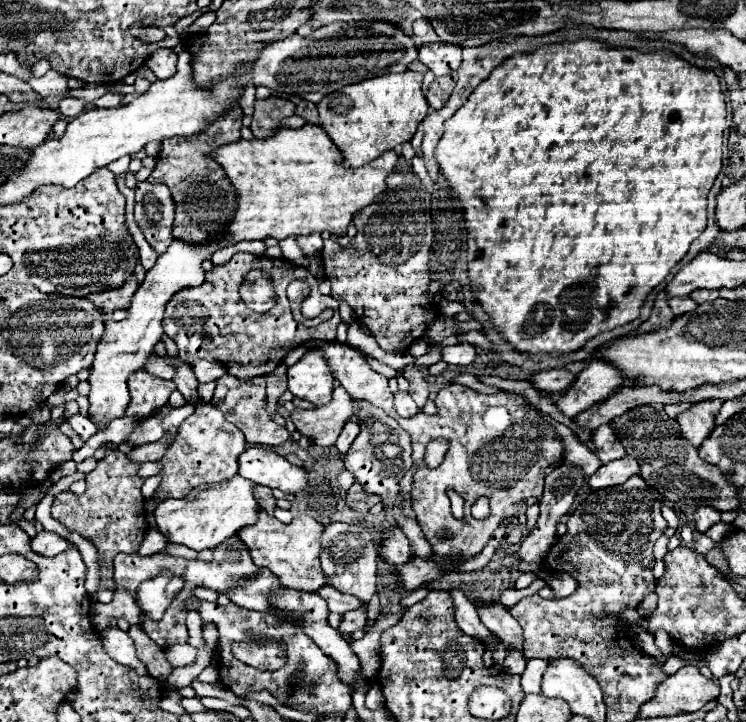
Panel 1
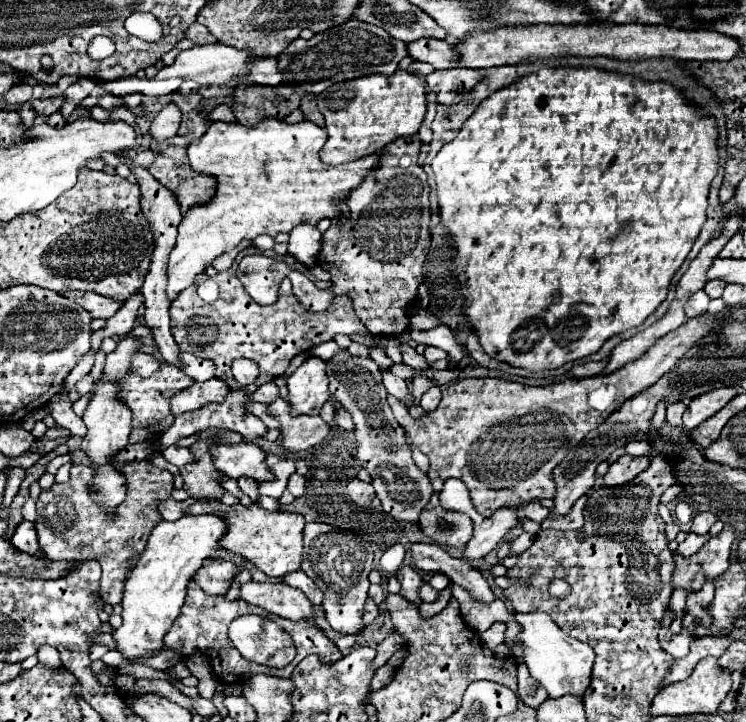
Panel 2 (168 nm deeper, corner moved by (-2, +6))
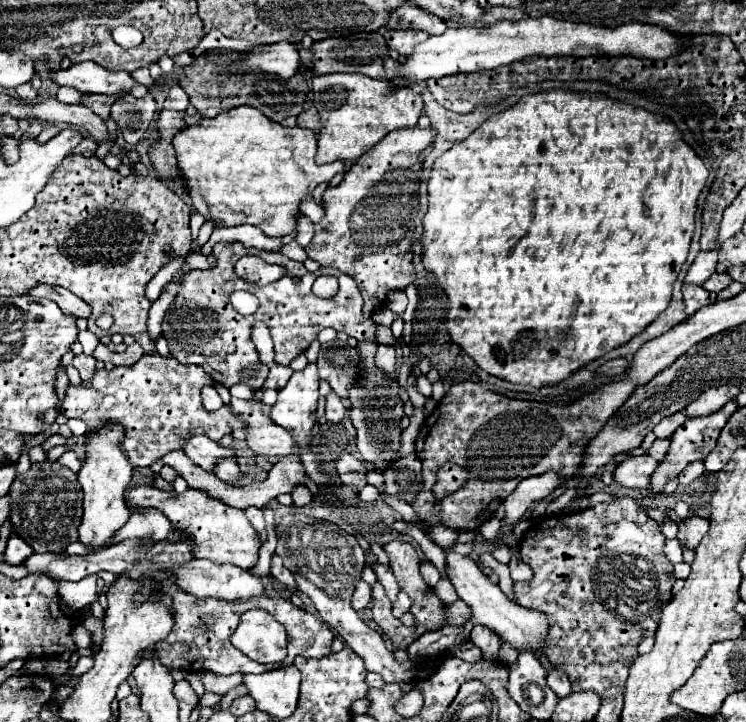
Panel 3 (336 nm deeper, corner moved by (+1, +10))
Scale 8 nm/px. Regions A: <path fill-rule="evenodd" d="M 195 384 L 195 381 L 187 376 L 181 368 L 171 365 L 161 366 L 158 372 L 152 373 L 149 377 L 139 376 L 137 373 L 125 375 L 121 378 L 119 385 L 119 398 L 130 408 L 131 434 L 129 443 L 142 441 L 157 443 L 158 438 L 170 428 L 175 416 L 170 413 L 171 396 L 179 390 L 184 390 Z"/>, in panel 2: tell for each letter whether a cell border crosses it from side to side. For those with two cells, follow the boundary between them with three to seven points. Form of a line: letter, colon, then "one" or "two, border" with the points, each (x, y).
A: one

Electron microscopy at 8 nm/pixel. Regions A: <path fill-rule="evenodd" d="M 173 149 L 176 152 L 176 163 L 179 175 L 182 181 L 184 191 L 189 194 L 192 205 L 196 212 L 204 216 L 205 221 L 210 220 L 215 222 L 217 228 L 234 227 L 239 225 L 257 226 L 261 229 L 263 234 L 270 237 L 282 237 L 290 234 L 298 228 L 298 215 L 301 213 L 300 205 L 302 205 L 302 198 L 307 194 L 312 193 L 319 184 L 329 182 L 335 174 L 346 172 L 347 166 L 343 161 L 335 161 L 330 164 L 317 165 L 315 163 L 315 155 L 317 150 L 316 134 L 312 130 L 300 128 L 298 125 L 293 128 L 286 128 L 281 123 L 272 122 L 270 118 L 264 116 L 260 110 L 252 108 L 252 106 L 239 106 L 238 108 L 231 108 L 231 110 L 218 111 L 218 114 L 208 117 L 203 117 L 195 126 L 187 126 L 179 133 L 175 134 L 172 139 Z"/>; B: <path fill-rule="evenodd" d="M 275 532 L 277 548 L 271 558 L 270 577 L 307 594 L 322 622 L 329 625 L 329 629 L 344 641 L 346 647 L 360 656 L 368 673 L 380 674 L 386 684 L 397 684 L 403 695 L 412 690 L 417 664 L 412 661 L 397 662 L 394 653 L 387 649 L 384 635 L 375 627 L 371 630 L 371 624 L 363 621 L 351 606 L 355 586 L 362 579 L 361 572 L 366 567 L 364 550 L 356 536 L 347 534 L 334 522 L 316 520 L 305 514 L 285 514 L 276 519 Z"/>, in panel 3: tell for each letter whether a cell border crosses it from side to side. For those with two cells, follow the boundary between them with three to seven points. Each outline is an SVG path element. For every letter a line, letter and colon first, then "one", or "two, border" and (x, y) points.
A: one
B: two, border (277, 553), (283, 564), (293, 575), (296, 588)

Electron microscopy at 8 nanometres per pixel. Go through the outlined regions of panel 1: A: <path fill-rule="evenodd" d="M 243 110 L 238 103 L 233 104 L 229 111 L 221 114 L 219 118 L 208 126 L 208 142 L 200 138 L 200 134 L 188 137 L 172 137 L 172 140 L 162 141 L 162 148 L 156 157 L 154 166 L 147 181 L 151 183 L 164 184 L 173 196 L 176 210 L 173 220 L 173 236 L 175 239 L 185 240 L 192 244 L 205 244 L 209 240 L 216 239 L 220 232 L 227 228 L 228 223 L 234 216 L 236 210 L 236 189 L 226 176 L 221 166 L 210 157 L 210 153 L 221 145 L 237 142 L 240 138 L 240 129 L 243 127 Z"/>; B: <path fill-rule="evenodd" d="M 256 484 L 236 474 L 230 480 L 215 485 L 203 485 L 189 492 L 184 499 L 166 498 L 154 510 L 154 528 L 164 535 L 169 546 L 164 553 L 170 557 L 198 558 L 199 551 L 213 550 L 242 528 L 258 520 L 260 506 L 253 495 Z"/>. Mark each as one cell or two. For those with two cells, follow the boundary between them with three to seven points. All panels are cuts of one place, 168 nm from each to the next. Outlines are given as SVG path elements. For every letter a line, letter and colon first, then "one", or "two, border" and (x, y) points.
A: one
B: two, border (169, 545), (186, 546), (198, 551)

